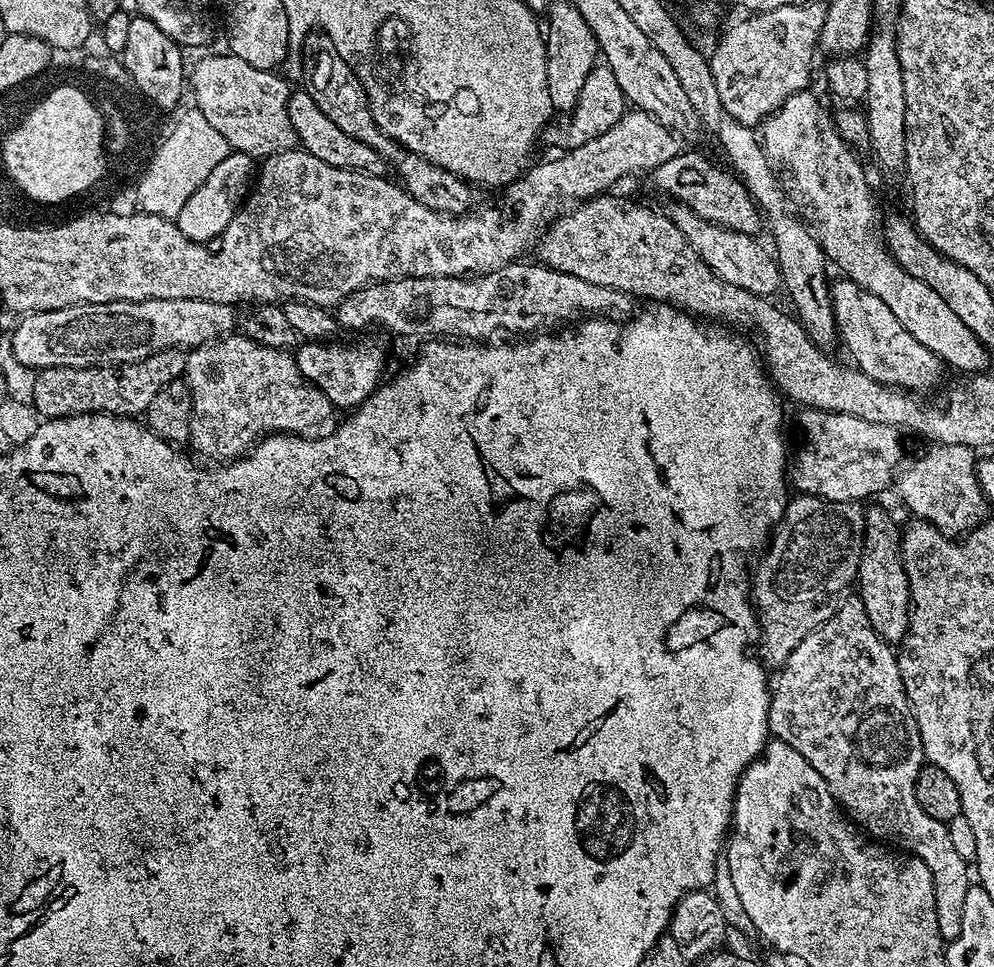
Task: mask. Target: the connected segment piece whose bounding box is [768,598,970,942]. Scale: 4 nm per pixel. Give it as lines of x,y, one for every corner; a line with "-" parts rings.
852,598
839,605
836,613
826,621
822,626
818,626
810,634
806,634
806,638
802,638
802,642
798,642
798,646
794,646
794,650
790,654
790,658
786,658
786,662
779,669
780,677
775,677
774,687
770,692
768,702
768,730
775,739
786,742
790,746
794,746
794,750
798,750
798,754
802,754
802,758
806,758
806,762
810,762
810,766
814,766
814,770
818,770
818,774
822,774
822,778
826,782
826,786
832,792
832,796
841,809
869,837
879,838
884,842
892,842
888,840
900,840
899,847
907,850
911,855
916,856
922,862
926,862
926,866
932,872
934,878
934,902
938,910
938,930
940,936
945,942
958,938
958,930
962,930
962,910
966,903
966,890
970,886
968,880
968,872
970,876
969,861
964,860
950,840
948,833
948,825
942,821
932,818
919,805
918,798
915,794
916,779
919,777
920,769
925,766
924,747
922,746
922,738
918,730
918,722
912,713
912,707
908,701
908,695
904,692
904,683
902,682
902,674
900,667
896,661
897,653
894,651
893,645
887,640
883,640
874,630
874,626
870,624
870,618
866,616
866,610
862,606
859,598

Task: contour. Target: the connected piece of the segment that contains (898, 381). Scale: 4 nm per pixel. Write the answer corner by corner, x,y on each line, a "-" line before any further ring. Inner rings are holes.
839,278
831,283
832,309
835,314
837,333
841,343
850,352
855,367
860,368
868,376
902,388
905,391
919,392
934,385
942,369
942,362
932,351
927,350
899,322
890,311
890,306
870,294
857,283
847,278

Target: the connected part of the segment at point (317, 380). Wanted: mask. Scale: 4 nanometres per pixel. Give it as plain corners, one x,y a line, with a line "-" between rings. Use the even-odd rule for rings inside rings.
384,334
376,335
380,336
360,336
349,344
301,343
294,352
298,370
315,388
322,390
322,394
337,409
354,410
367,396
376,391
382,380
380,371
388,358
389,337

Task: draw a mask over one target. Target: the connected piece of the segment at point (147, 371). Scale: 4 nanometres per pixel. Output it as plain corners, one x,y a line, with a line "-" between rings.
167,348
164,352
156,352
135,364
119,366
101,366
99,368
75,368
74,366
54,366
41,368
34,378
34,398
31,402
33,409
41,412
41,417
55,418
58,416
77,416
83,412
109,412
111,416
126,416
140,418
145,415
150,402
158,394
164,384
171,380
181,379
188,367
188,352
178,348

